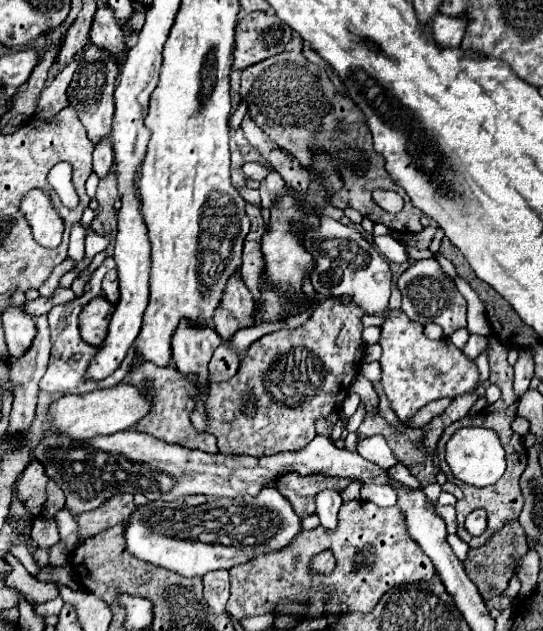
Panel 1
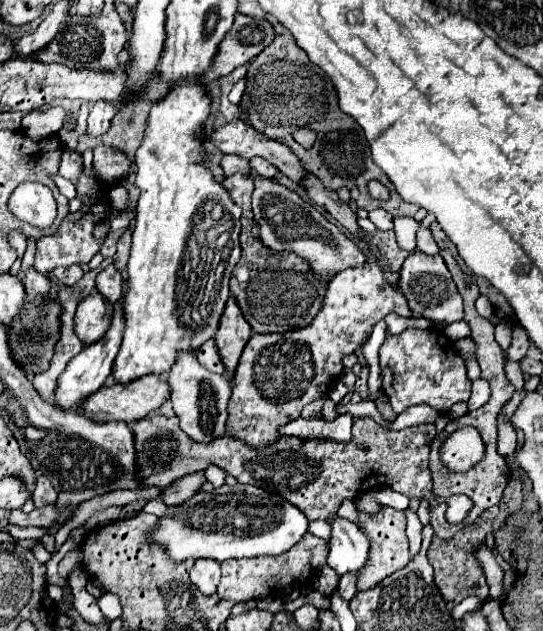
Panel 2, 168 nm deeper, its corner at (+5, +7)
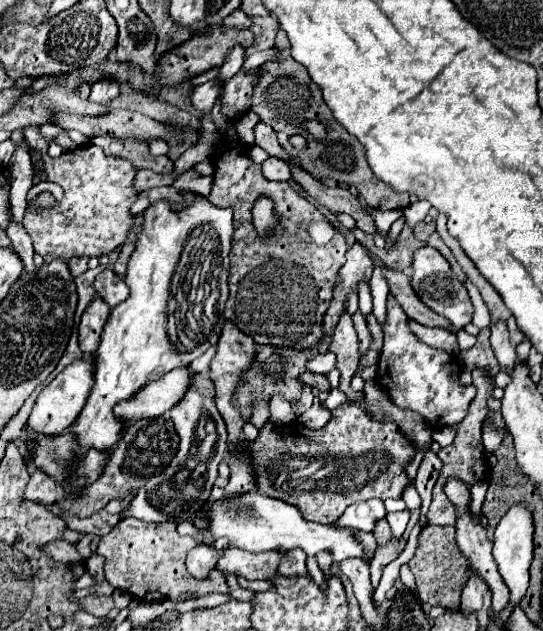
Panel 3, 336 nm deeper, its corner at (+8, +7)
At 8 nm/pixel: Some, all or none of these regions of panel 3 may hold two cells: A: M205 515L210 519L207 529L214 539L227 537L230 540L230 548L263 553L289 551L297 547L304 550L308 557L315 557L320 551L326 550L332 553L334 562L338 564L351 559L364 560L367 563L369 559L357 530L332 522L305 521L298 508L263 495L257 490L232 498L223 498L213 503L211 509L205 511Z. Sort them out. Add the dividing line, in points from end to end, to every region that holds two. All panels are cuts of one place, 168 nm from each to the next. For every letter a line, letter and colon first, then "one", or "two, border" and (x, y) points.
A: one

